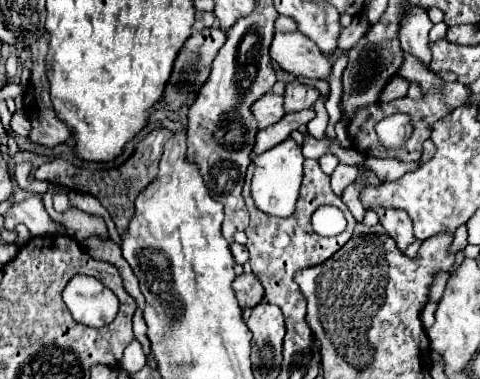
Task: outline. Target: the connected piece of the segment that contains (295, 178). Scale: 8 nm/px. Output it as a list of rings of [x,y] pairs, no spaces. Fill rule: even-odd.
[[[290,138],[284,140],[282,144],[266,150],[264,154],[254,156],[254,176],[252,176],[252,186],[250,194],[260,212],[266,216],[278,216],[278,218],[288,218],[294,214],[294,206],[298,200],[298,190],[302,184],[302,148]]]

